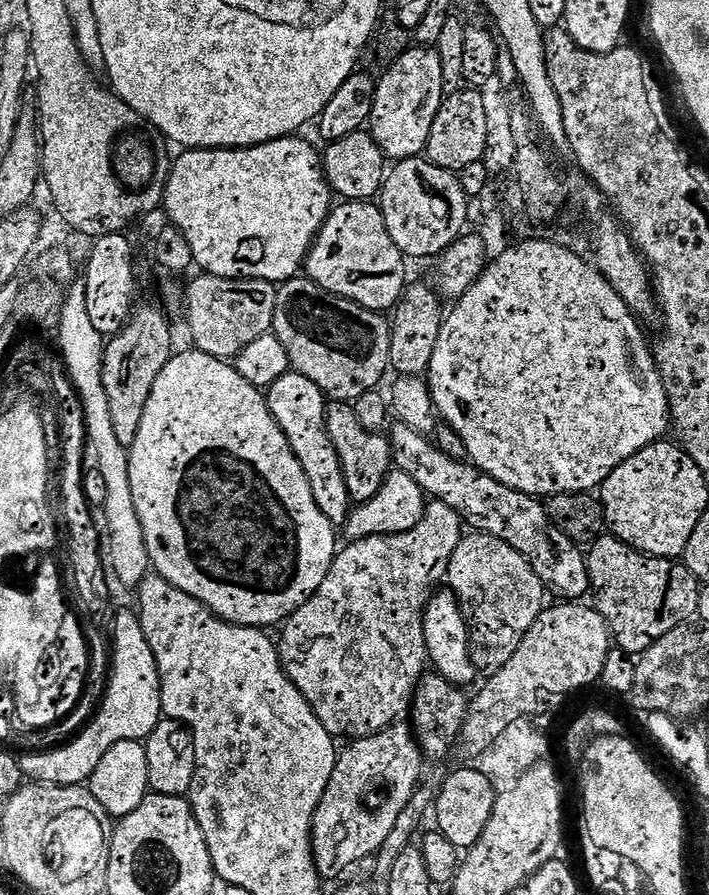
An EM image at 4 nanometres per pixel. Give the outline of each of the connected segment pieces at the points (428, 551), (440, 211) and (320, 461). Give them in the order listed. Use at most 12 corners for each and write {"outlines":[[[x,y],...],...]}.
{"outlines":[[[439,499],[337,551],[278,636],[333,737],[403,721],[420,607],[462,539]],[[416,176],[378,200],[387,233],[411,261],[458,237],[441,197]],[[289,370],[266,399],[331,524],[352,496],[327,434],[324,392]]]}

